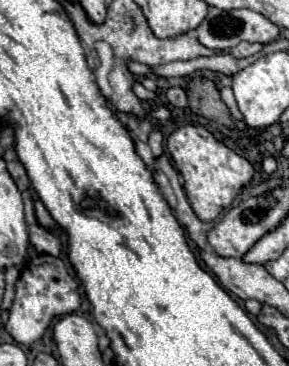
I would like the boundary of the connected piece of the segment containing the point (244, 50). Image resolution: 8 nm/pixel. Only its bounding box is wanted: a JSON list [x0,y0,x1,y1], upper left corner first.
[226,41,262,59]

